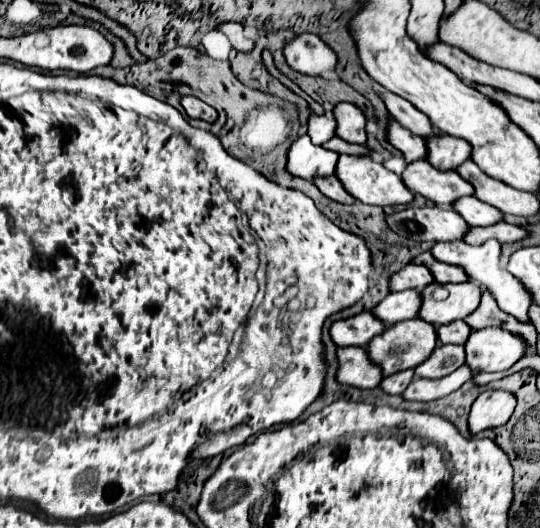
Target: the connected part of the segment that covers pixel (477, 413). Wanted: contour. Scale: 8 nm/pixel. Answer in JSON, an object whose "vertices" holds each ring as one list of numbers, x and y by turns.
{"vertices":[[485,390,477,396,469,410,469,432,475,436,483,430,505,424,515,410,515,396,503,390]]}

